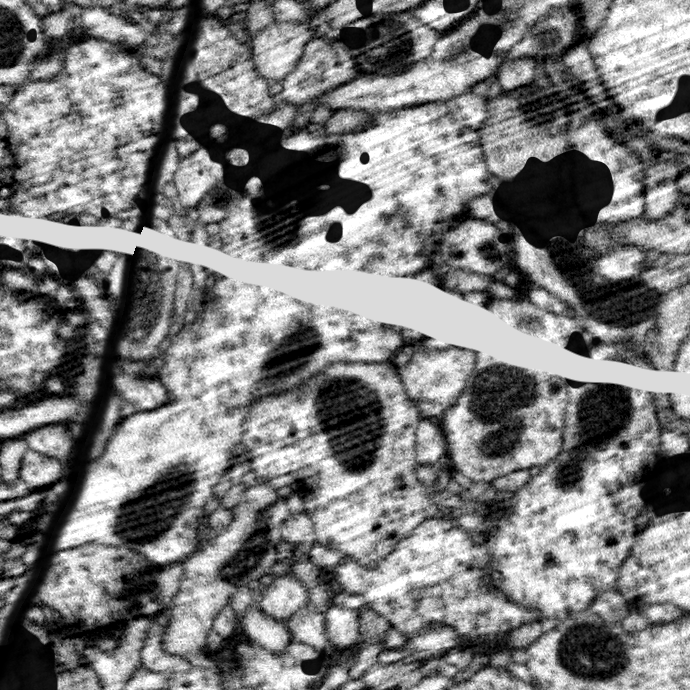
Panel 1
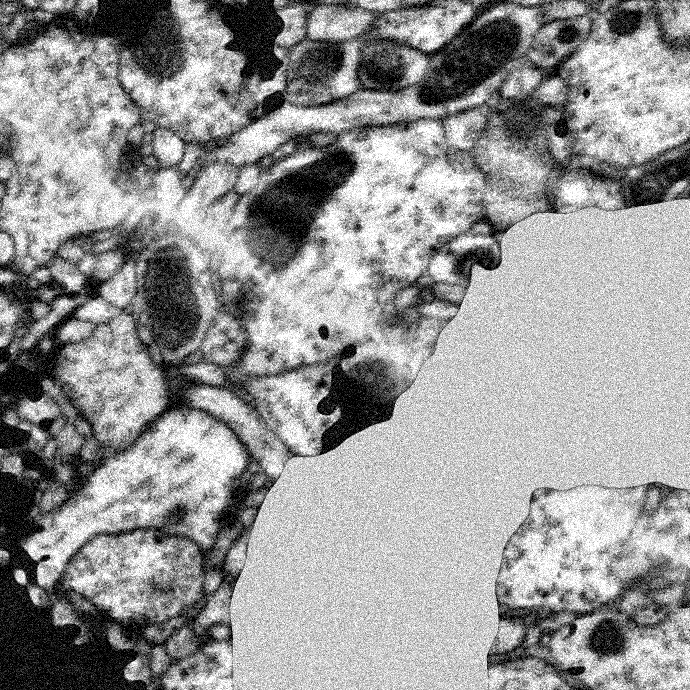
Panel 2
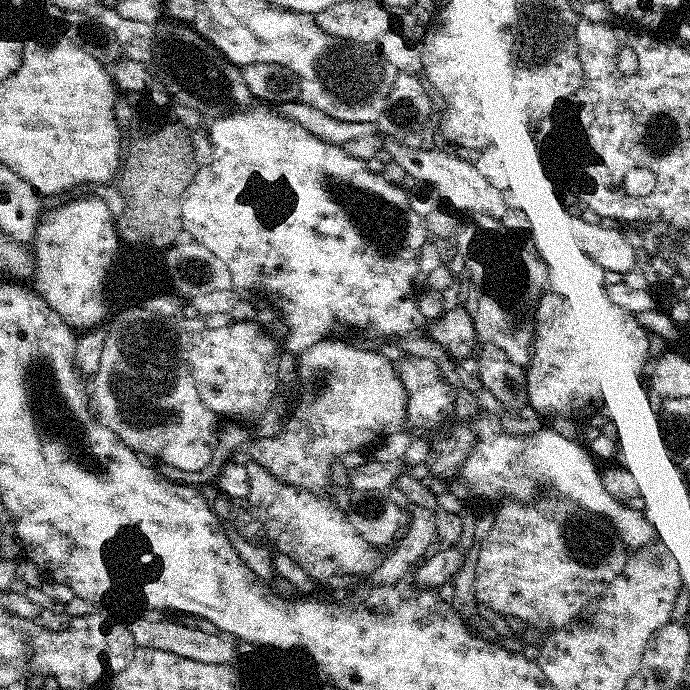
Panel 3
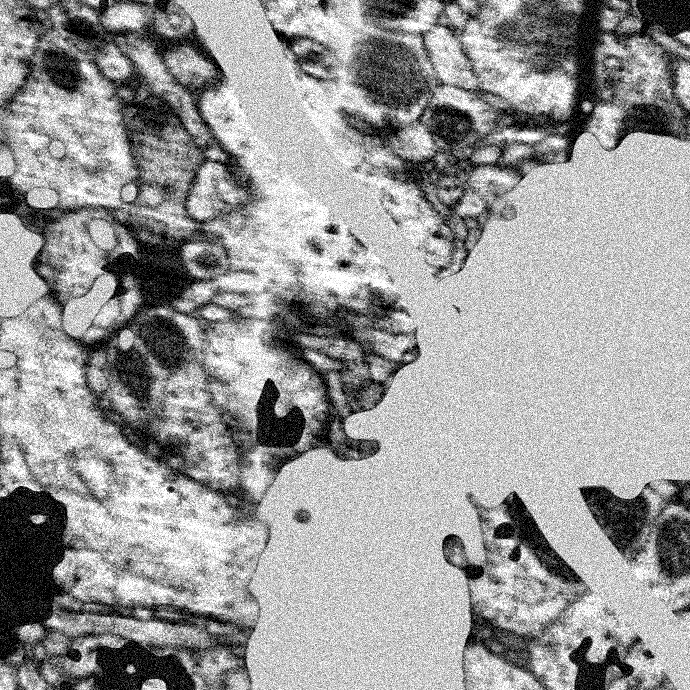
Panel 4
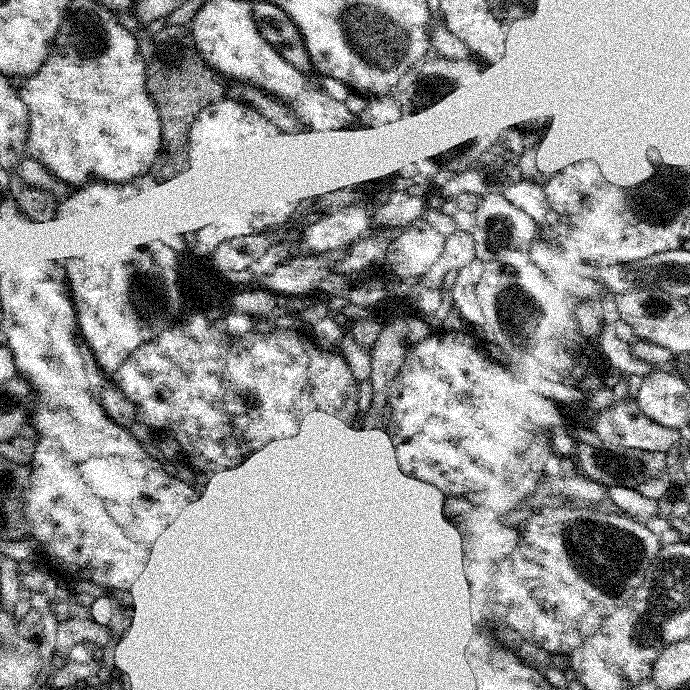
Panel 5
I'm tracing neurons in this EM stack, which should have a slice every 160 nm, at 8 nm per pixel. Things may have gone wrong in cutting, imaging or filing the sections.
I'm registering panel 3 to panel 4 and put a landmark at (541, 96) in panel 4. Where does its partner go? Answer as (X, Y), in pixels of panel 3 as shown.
(516, 86)

